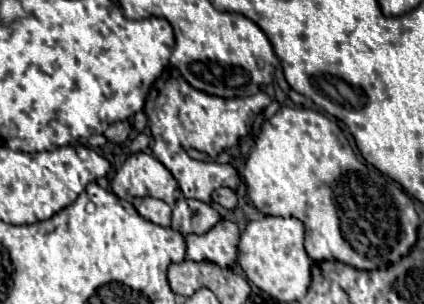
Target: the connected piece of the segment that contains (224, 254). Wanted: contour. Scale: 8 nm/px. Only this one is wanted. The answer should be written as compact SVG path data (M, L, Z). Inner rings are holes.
M222 220L208 234L186 236L186 256L194 262L214 262L220 268L236 268L238 238L238 226L230 220Z

